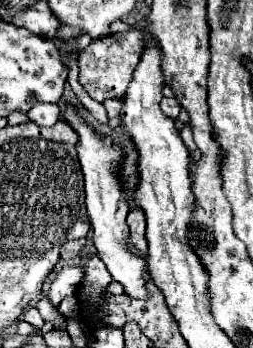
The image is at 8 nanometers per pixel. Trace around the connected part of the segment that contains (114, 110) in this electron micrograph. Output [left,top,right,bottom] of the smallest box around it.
[104,101,122,127]

